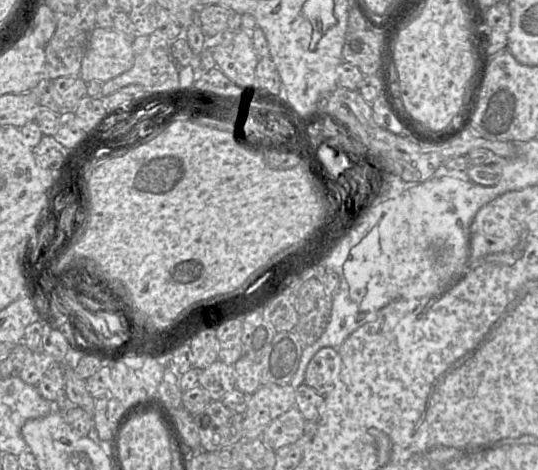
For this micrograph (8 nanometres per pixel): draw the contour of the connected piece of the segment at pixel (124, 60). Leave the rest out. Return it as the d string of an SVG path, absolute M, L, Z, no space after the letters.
M96 26L91 32L79 76L86 83L107 82L131 69L132 40L114 28Z

